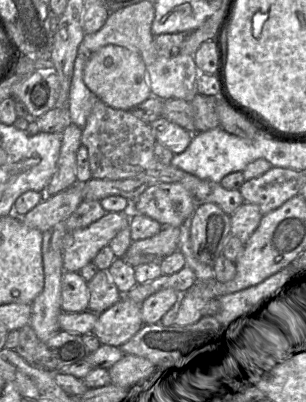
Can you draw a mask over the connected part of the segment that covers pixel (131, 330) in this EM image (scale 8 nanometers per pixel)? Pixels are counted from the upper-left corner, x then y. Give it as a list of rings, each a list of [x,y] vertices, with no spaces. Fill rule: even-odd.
[[[123,298],[97,315],[92,334],[102,345],[120,347],[144,325],[141,304]]]

